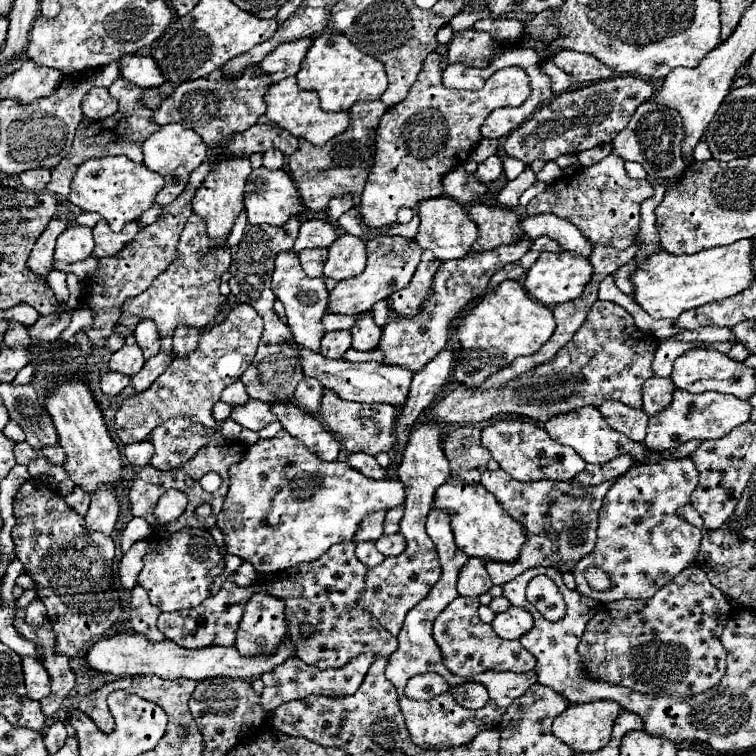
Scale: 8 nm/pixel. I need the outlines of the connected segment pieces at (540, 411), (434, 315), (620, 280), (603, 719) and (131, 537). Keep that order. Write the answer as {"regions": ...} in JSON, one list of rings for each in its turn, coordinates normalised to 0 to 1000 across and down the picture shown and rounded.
{"regions":[[[[788,398],[770,433],[728,478],[685,496],[659,515],[619,515],[606,509],[574,536],[571,554],[582,560],[638,560],[659,549],[688,549],[722,560],[735,549],[775,536],[794,538],[804,528],[847,541],[849,509],[865,496],[862,475],[868,462],[870,451],[847,438],[828,409],[807,398]]],[[[690,316],[690,319],[683,319],[683,324],[680,321],[677,324],[661,324],[651,332],[638,332],[638,335],[622,332],[622,335],[616,335],[616,340],[611,340],[606,345],[590,345],[574,366],[571,393],[566,393],[566,398],[561,398],[561,409],[545,422],[521,419],[505,435],[505,451],[503,451],[500,462],[508,464],[508,470],[511,470],[508,480],[529,483],[529,485],[537,485],[542,491],[556,491],[571,472],[577,472],[587,462],[587,456],[593,451],[598,422],[616,403],[622,403],[630,393],[635,396],[646,385],[648,366],[661,353],[667,353],[672,348],[683,348],[685,343],[690,343],[690,337],[701,327],[704,327],[704,316]]],[[[836,343],[832,348],[823,351],[815,361],[812,361],[812,374],[820,380],[823,388],[833,390],[836,388],[836,374],[833,374],[833,361],[840,357],[840,347]]],[[[804,925],[751,933],[751,938],[733,951],[730,967],[759,993],[783,996],[796,991],[807,980],[810,959],[820,940],[823,935]]],[[[177,684],[167,694],[167,700],[161,702],[161,710],[159,710],[159,726],[161,726],[161,731],[167,731],[180,716],[185,716],[190,710],[198,710],[198,708],[201,708],[201,697],[193,689],[188,689],[185,684]]]]}

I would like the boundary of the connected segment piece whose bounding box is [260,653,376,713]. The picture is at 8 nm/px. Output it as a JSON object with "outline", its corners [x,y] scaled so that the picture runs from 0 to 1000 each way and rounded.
{"outline":[[[479,864],[474,869],[468,869],[460,880],[447,882],[447,885],[418,885],[413,880],[405,880],[402,874],[397,874],[394,869],[384,869],[381,874],[370,877],[368,882],[362,882],[360,888],[347,893],[349,901],[349,914],[344,919],[344,930],[347,938],[352,943],[362,943],[362,938],[373,930],[381,930],[386,925],[401,925],[409,919],[430,919],[437,922],[458,922],[458,919],[468,919],[474,914],[474,906],[481,901],[481,893],[487,890],[489,880],[495,877],[497,864]]]}

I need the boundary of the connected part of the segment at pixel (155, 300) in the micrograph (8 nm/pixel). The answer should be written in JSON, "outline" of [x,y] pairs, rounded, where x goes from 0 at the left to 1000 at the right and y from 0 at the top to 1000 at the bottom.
{"outline":[[[259,282],[249,287],[233,329],[235,337],[228,345],[228,351],[222,351],[190,388],[164,401],[164,417],[183,417],[185,422],[201,422],[209,433],[212,446],[228,443],[238,427],[267,435],[286,425],[294,403],[302,403],[302,409],[307,409],[317,401],[310,390],[296,393],[288,382],[291,364],[302,358],[307,340],[304,340],[304,329],[299,327],[299,316],[280,319],[275,313],[272,295],[267,292],[267,287],[262,287]]]}

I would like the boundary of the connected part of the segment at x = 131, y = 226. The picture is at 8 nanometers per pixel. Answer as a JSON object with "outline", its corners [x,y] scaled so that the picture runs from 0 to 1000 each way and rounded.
{"outline":[[[135,290],[124,303],[122,303],[122,311],[124,311],[124,332],[122,332],[122,340],[132,343],[132,340],[146,340],[148,335],[156,335],[169,319],[175,319],[175,313],[180,313],[180,308],[185,306],[185,295],[175,292],[169,295],[159,308],[151,308],[146,303],[146,298]]]}

